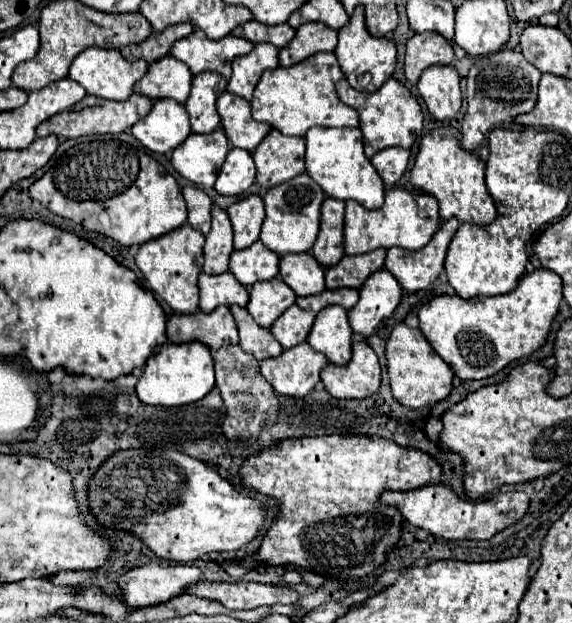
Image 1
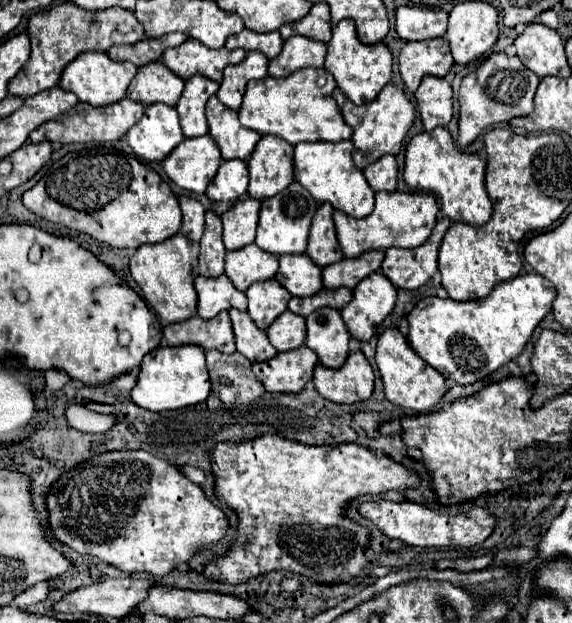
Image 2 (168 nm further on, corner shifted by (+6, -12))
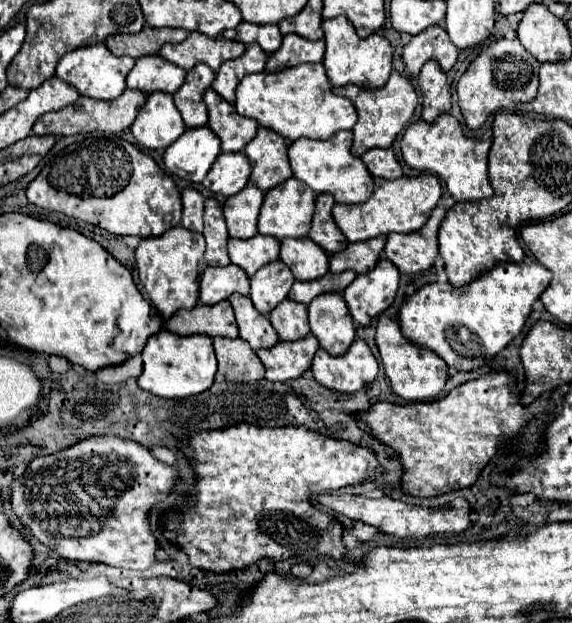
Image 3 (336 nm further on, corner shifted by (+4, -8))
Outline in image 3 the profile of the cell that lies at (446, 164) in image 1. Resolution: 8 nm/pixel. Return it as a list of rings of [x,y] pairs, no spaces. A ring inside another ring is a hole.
[[[438,116],[432,124],[418,120],[410,124],[402,136],[402,158],[410,168],[430,172],[446,182],[448,192],[456,202],[472,202],[490,196],[492,186],[488,182],[488,148],[490,142],[466,138],[460,122],[450,116]]]

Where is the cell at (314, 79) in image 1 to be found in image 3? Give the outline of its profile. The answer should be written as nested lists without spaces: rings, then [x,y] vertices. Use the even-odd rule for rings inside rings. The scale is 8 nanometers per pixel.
[[[300,64],[280,72],[248,74],[236,88],[234,106],[238,114],[254,118],[260,126],[266,126],[290,140],[302,136],[326,140],[338,130],[352,130],[356,124],[354,104],[332,92],[322,64]]]

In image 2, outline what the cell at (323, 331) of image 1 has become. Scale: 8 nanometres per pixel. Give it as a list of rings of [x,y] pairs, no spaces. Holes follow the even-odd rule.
[[[320,308],[306,318],[306,346],[314,350],[326,368],[340,368],[348,356],[350,334],[336,308]]]

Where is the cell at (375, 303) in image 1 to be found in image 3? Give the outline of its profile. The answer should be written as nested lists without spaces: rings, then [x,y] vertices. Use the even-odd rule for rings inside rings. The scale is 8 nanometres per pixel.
[[[382,258],[374,270],[356,276],[356,280],[344,290],[344,300],[354,322],[368,326],[372,318],[384,312],[396,296],[398,282],[400,272],[386,258]]]

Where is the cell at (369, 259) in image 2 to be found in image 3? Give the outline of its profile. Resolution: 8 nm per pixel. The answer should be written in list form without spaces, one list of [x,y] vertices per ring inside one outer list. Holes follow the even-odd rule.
[[[378,236],[378,240],[362,240],[358,244],[348,244],[348,248],[330,256],[330,272],[344,272],[344,270],[354,270],[356,274],[370,272],[380,260],[384,242],[386,236]]]

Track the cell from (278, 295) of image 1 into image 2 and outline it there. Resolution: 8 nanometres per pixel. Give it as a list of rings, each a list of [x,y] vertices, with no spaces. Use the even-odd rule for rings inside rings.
[[[276,280],[252,284],[246,290],[246,296],[248,296],[248,314],[254,320],[254,324],[262,330],[266,330],[288,308],[288,300],[292,298],[290,292]]]

